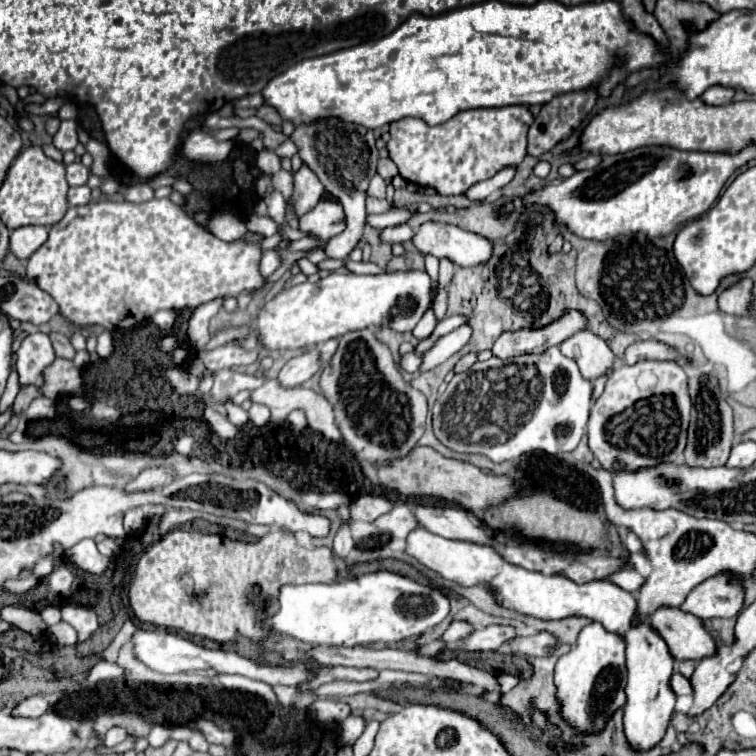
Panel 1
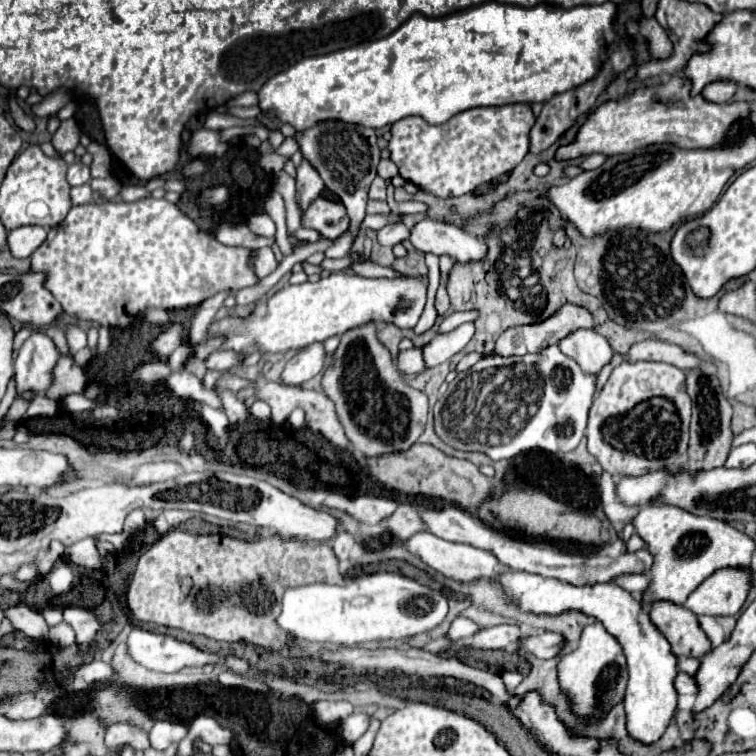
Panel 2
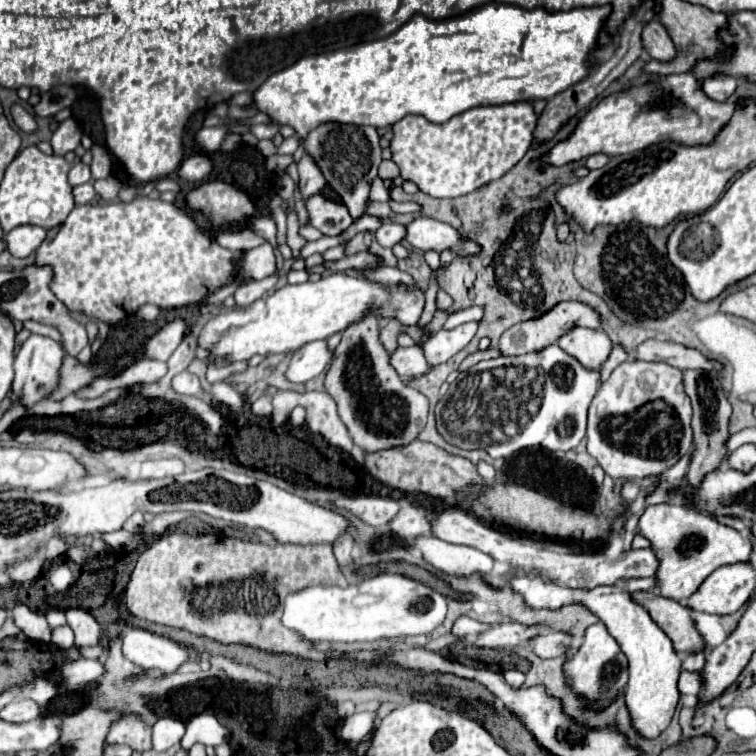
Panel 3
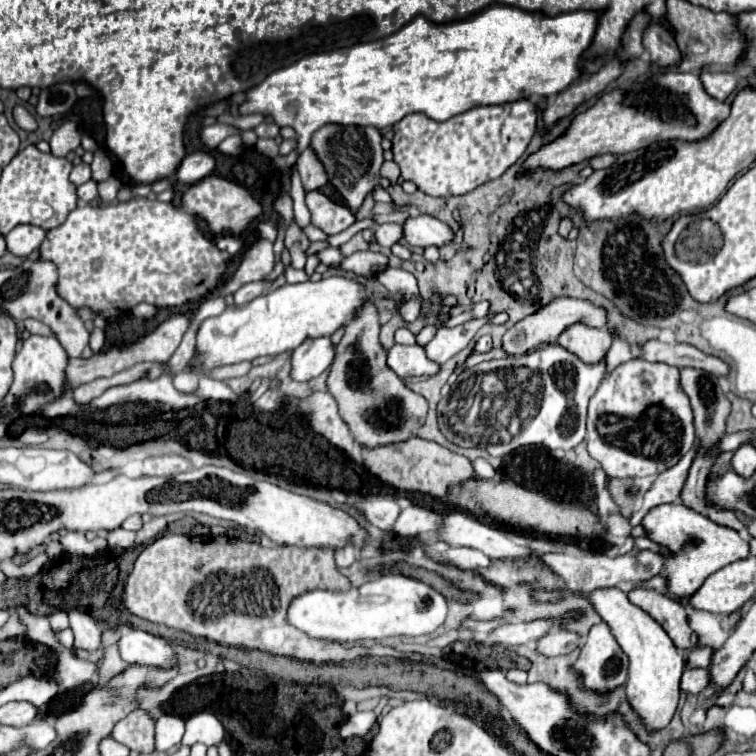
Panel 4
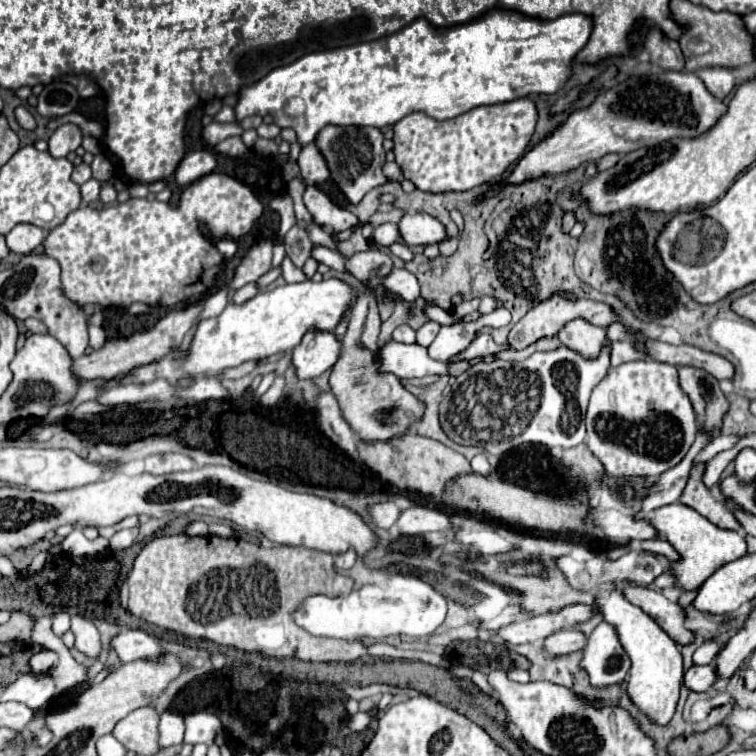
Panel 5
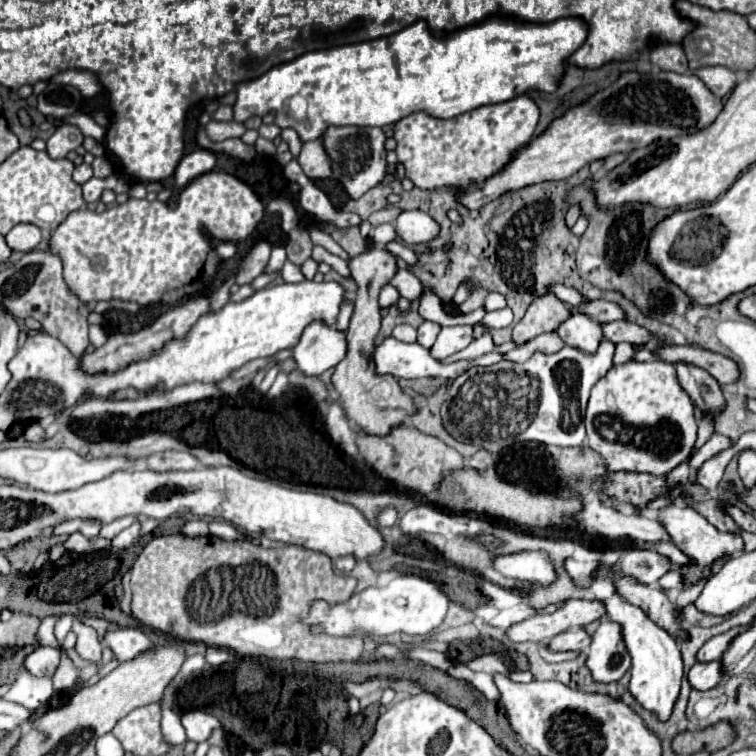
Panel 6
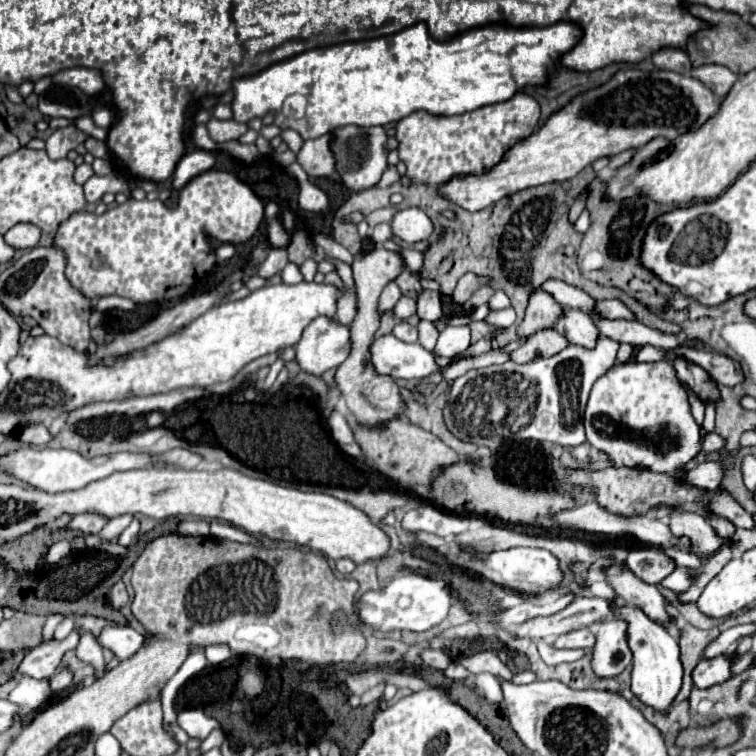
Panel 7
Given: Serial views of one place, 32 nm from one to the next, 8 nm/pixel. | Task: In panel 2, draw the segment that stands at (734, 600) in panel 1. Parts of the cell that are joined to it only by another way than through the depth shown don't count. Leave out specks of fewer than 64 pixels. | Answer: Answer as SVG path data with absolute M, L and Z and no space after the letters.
M724 568L706 578L682 604L696 616L734 616L746 602L750 572Z

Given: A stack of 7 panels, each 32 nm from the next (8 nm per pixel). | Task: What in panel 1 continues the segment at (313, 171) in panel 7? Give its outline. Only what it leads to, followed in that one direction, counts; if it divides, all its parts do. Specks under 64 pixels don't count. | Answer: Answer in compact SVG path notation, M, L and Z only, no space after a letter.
M302 166L294 174L294 192L288 202L292 204L294 214L300 218L308 214L322 200L322 194L324 194L324 186L316 178L316 174L308 166Z

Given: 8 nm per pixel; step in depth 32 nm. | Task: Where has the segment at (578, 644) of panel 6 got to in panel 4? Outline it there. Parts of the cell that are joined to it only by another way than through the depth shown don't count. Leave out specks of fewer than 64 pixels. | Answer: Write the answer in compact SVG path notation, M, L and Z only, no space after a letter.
M552 628L538 640L538 654L542 656L562 656L578 648L578 634L568 630Z

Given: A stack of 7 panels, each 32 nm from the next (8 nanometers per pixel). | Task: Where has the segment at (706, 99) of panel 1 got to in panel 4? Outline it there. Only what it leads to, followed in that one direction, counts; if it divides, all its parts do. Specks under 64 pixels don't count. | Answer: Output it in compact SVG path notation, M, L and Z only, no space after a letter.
M706 70L700 74L700 80L704 90L720 102L724 102L736 90L736 76L728 70Z

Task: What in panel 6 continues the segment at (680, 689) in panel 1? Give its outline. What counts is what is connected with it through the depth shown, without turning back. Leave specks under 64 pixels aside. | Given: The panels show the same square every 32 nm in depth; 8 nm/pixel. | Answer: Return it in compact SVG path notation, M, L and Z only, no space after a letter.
M714 660L708 664L694 664L690 668L690 672L686 674L686 678L694 690L710 690L710 688L718 686L718 682L724 678L722 664L720 664L720 660Z

